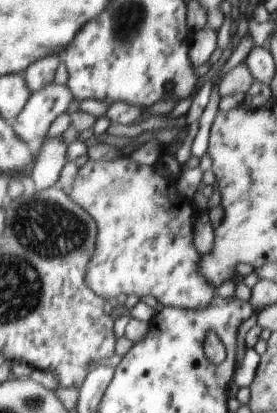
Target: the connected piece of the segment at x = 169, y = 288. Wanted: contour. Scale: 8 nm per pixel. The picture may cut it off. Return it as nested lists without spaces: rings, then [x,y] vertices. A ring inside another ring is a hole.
[[[123,155],[113,161],[88,160],[77,169],[67,194],[95,221],[96,251],[86,275],[93,293],[109,301],[117,301],[119,295],[137,295],[139,298],[151,295],[161,305],[181,309],[205,309],[215,299],[215,287],[197,273],[200,253],[193,247],[193,213],[187,199],[177,193],[172,178],[161,177],[152,165],[137,165]]]

